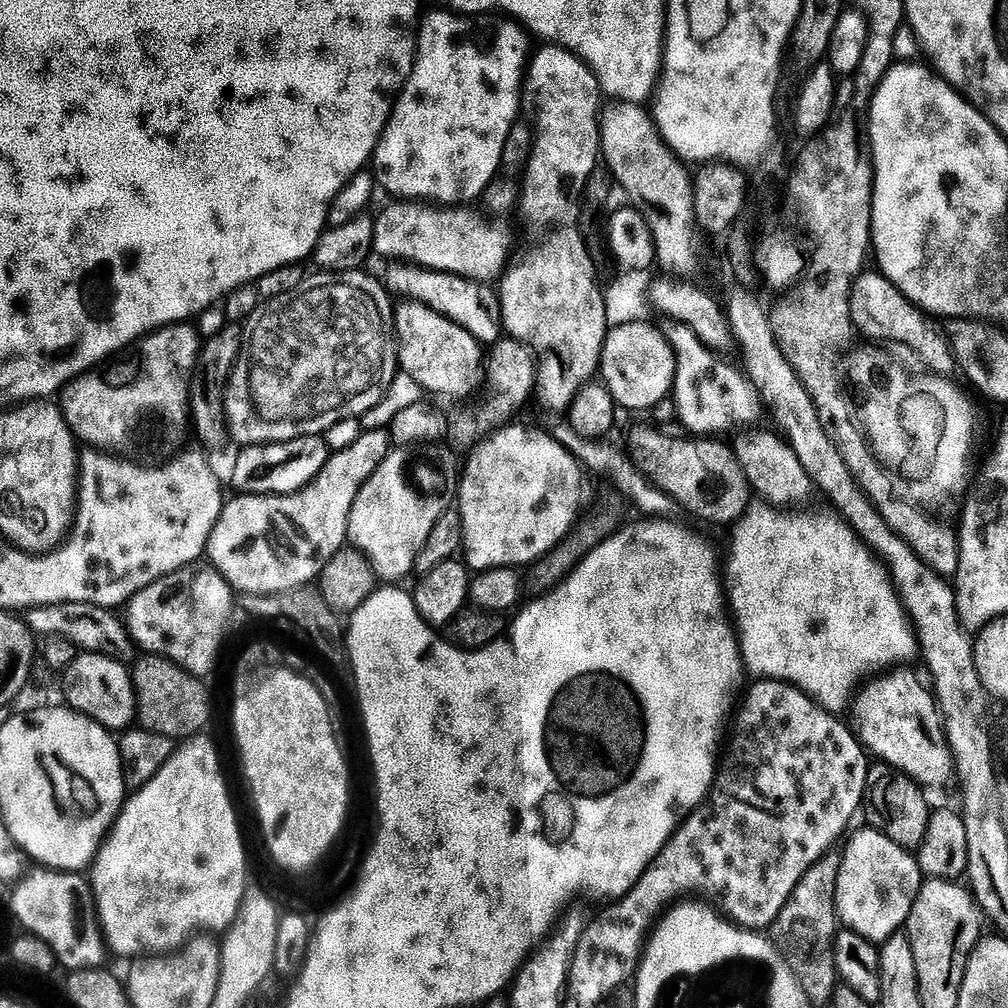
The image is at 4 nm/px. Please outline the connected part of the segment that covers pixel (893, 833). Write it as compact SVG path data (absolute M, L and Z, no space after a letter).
M876 762L868 769L868 790L864 794L864 803L862 805L862 816L865 816L867 827L873 828L875 832L886 834L890 842L909 850L919 849L922 838L926 838L926 826L930 809L923 796L921 785L917 784L912 777L907 776L904 772L891 768L890 765L883 762Z

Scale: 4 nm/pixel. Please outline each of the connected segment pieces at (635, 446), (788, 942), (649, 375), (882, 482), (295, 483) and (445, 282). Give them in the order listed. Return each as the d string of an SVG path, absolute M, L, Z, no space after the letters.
M636 428L628 436L631 460L653 485L676 500L685 513L693 512L698 519L709 520L712 524L735 525L754 496L735 451L729 445L727 448L719 444L716 438L686 439Z
M836 850L825 852L824 857L808 869L807 874L796 884L794 894L790 894L774 925L774 932L777 932L775 935L783 951L794 961L796 974L808 991L809 1000L816 1006L824 1003L827 1005L838 987L834 945L838 931L836 887L841 857L841 853Z
M655 323L620 325L612 328L604 340L599 375L602 377L603 385L608 388L621 409L629 408L632 412L647 413L658 402L669 399L672 383L676 381L676 359L672 353L672 347L668 345L663 332Z
M872 460L872 462L874 464L864 464L864 466L860 466L860 464L845 464L845 466L850 474L853 475L854 482L864 492L866 499L876 508L890 530L908 544L909 549L914 552L918 559L940 577L955 577L959 570L960 538L957 537L952 540L952 532L948 532L948 528L944 528L944 524L936 524L936 520L928 520L928 516L924 516L924 512L916 512L916 508L908 508L908 504L900 504L900 492L896 492L896 484L888 484L888 476L884 476L884 472L880 472L880 464L876 464L876 460Z
M303 436L286 443L243 447L235 457L230 481L239 495L291 495L313 480L328 461L330 448L319 436Z
M400 262L388 266L382 275L382 283L389 293L400 295L409 301L417 301L456 323L472 335L481 346L491 346L502 339L502 319L500 317L500 297L495 287L478 280L468 280L449 272L434 272Z

